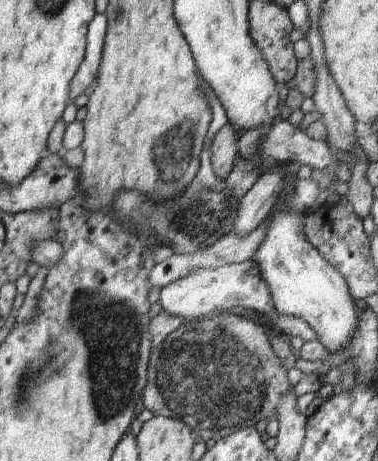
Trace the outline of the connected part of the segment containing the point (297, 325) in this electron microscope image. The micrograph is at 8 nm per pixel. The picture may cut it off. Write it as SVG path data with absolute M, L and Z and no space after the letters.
M254 260L227 264L215 269L199 268L190 272L188 276L179 278L165 286L159 300L164 311L185 321L211 317L216 313L226 313L230 308L244 306L244 308L252 308L252 310L258 310L264 316L268 316L272 320L272 324L281 330L282 335L287 338L300 336L304 341L317 339L315 330L312 330L305 320L297 316L280 314L274 308L268 285L262 278L260 267Z

